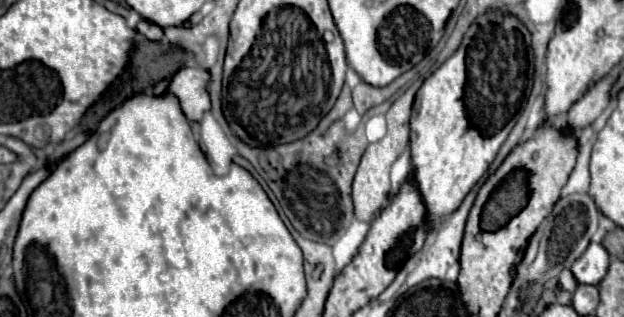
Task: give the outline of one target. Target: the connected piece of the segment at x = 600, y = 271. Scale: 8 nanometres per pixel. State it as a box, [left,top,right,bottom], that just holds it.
[572,243,608,285]

